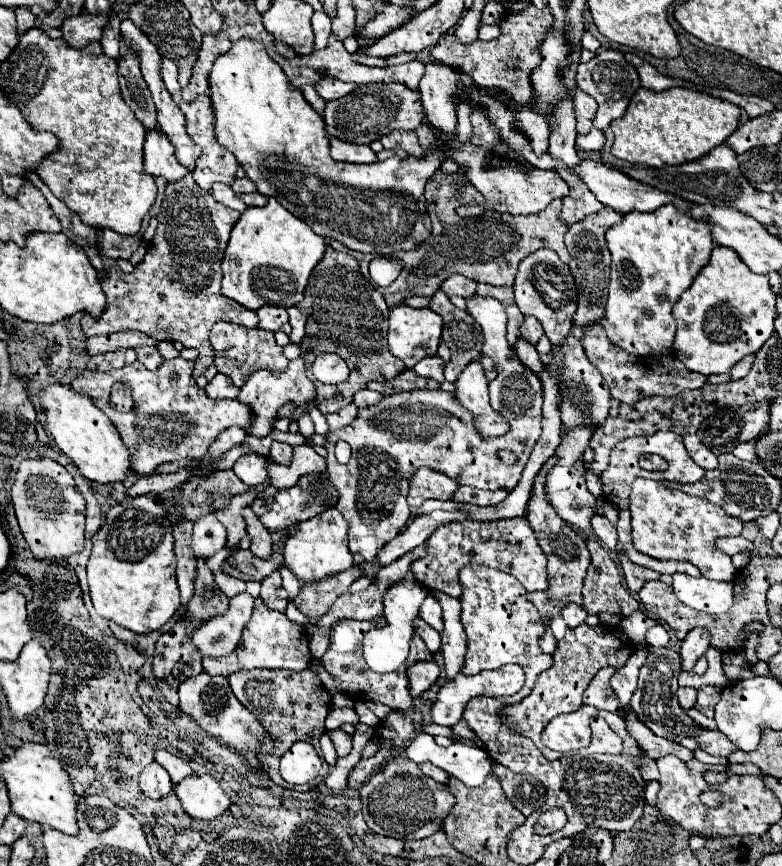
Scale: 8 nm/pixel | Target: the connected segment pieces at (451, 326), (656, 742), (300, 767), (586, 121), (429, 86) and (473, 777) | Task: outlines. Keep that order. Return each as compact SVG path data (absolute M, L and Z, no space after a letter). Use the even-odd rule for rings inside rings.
M437 290L431 296L429 308L443 316L443 342L451 350L451 360L445 366L445 380L455 382L463 368L481 356L483 332L473 316L453 306L453 302Z
M625 706L625 716L623 716L625 724L627 724L627 732L637 740L639 748L653 760L661 758L661 756L667 756L667 754L673 754L677 756L679 760L685 760L689 762L693 758L693 752L687 750L687 748L681 748L681 744L673 744L653 732L649 732L649 728L645 728L645 724L641 724L641 720L637 720L635 712Z
M297 742L281 758L281 776L289 784L307 784L321 770L321 758L313 744Z
M579 88L575 90L575 116L577 116L577 134L587 134L591 130L591 122L593 122L593 116L597 112L597 102L581 92Z
M439 62L425 64L425 74L419 82L421 102L425 108L425 118L433 128L437 128L439 134L453 134L457 128L455 108L451 104L457 90L457 82L457 70Z
M433 738L425 740L421 748L421 756L423 760L439 766L449 776L461 780L465 786L471 786L471 788L481 786L485 782L493 764L491 756L477 746L453 742L451 746L443 748Z

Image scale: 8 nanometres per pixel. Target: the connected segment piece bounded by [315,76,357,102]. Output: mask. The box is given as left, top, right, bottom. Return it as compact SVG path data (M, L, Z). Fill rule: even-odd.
M325 76L317 86L315 90L319 92L319 96L323 96L323 100L337 100L337 98L343 98L347 96L349 92L353 92L357 88L357 84L353 82L341 82L341 80L333 80L331 76Z

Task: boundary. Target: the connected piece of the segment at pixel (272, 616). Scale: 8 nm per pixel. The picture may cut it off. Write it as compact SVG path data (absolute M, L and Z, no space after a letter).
M255 598L255 608L251 620L243 628L241 644L225 658L203 658L203 668L209 676L231 676L239 670L253 670L253 668L281 668L291 672L301 672L311 666L311 652L307 646L305 632L293 624L285 614L269 610L261 598Z

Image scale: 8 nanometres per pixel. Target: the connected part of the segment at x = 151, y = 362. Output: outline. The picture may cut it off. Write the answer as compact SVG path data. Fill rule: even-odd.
M155 348L155 354L137 354L137 360L139 360L145 368L149 368L149 370L155 370L155 368L163 362L161 354L157 352L157 348Z

